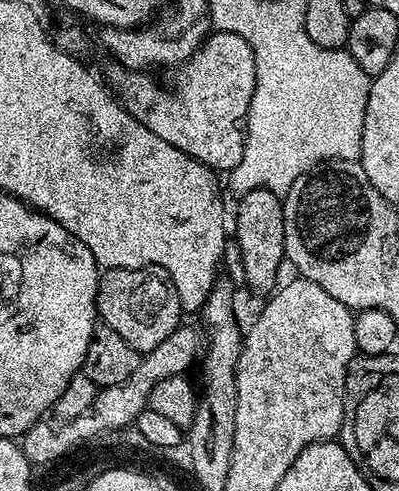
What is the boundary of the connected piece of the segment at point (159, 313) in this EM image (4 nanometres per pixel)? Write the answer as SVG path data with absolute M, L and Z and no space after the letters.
M139 267L138 269L107 268L100 276L96 290L96 313L99 322L110 325L118 337L123 337L141 353L154 349L176 327L181 326L182 312L178 293L168 282L167 275L156 269Z

